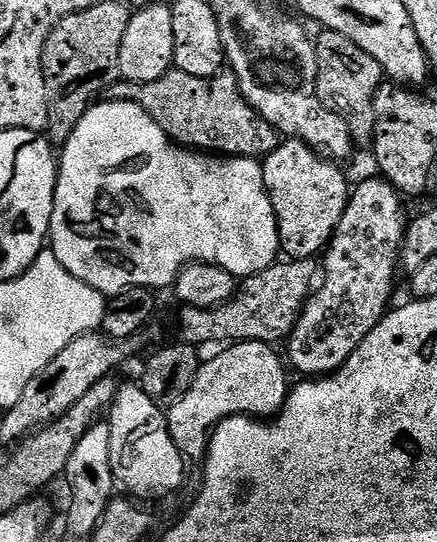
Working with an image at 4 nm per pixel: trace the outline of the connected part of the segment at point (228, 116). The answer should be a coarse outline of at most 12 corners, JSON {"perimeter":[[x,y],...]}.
{"perimeter":[[235,76],[114,83],[174,143],[262,160],[281,136]]}

